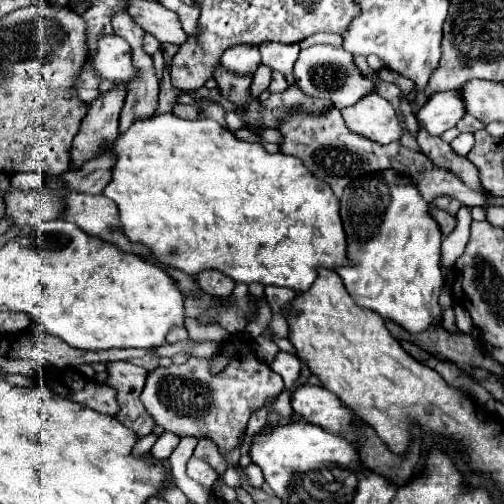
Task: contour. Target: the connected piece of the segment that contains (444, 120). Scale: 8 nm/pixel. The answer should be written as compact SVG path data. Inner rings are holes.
M451 89L435 93L421 111L415 113L419 125L427 127L431 135L443 135L447 129L455 127L465 115L465 103L461 99L461 89Z

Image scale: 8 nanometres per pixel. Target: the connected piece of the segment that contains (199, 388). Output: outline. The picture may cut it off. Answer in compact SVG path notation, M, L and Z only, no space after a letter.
M243 333L233 337L237 345L235 359L223 373L211 375L209 361L191 357L183 365L157 367L149 371L141 393L141 403L147 413L153 415L157 425L179 437L209 437L223 455L237 447L251 413L261 409L267 397L283 391L283 379L253 353L253 341Z

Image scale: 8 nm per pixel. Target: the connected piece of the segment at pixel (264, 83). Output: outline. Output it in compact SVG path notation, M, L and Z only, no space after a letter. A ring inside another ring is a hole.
M259 65L257 67L257 71L253 73L253 85L251 85L251 93L253 95L259 95L259 93L263 93L269 87L271 73L273 73L273 69L269 69L265 65Z

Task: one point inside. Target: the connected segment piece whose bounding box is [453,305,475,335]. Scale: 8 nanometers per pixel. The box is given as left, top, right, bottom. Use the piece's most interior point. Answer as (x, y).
(464, 322)

